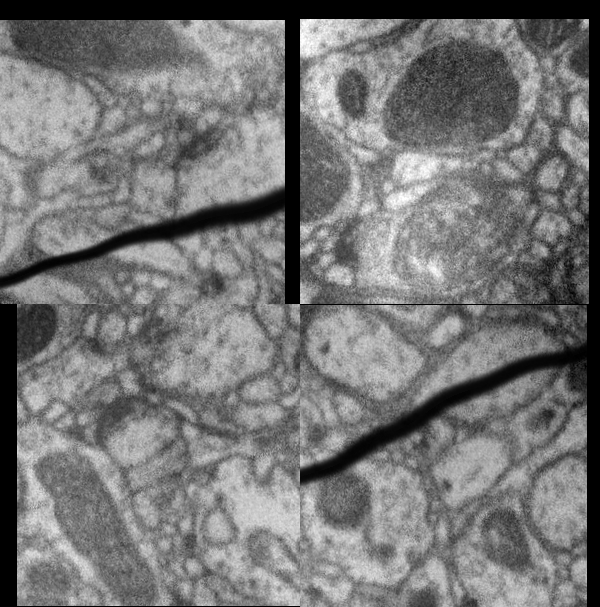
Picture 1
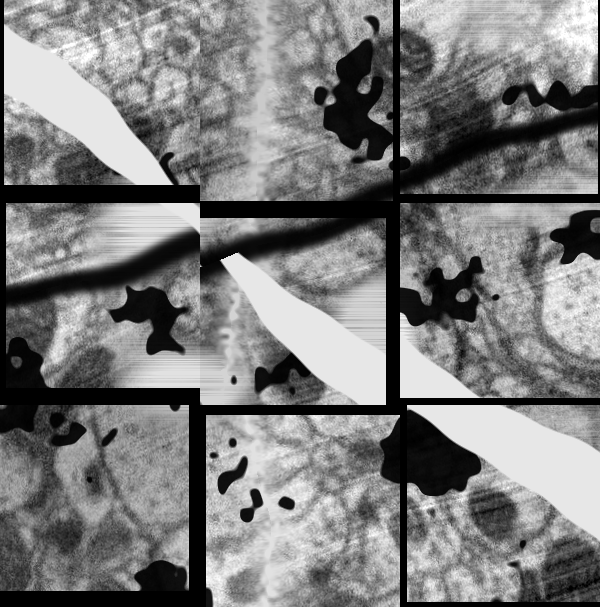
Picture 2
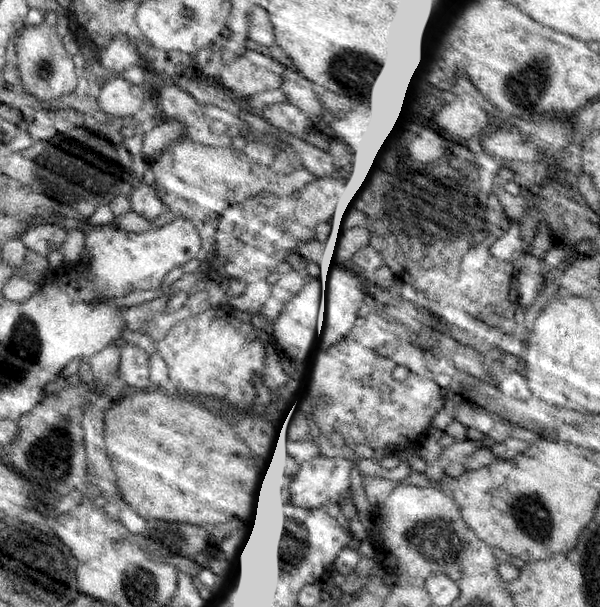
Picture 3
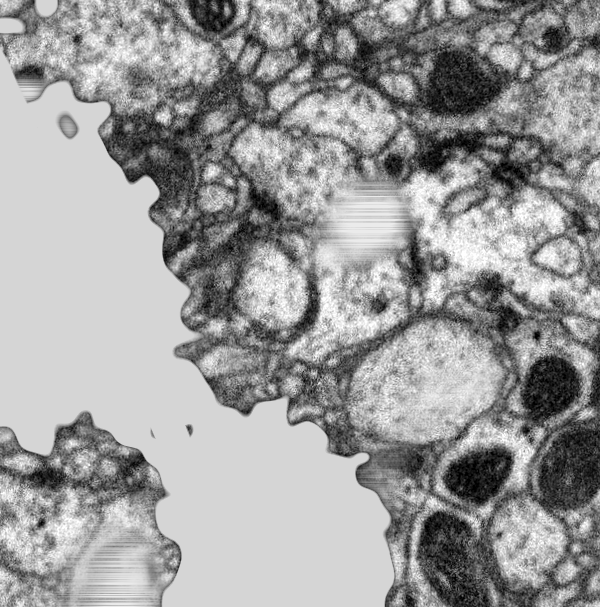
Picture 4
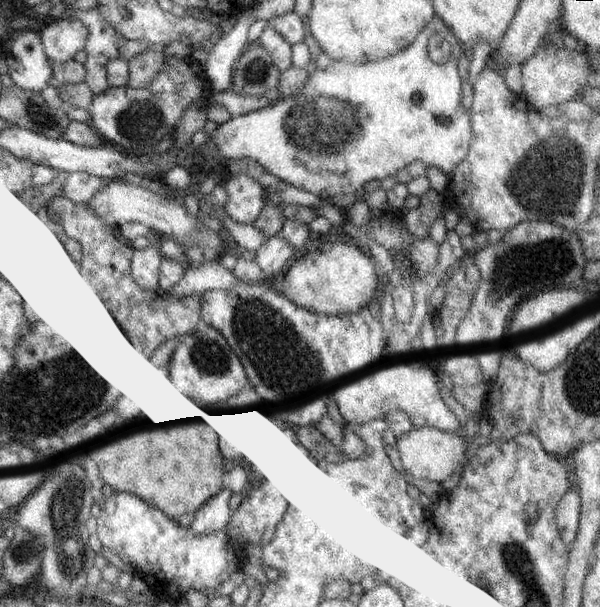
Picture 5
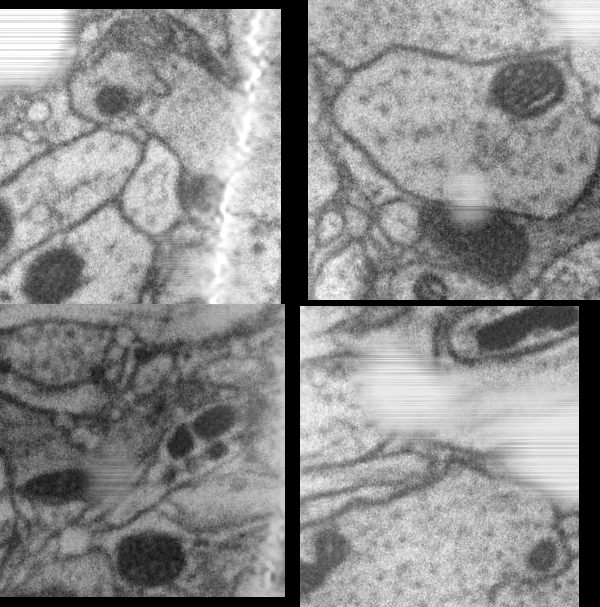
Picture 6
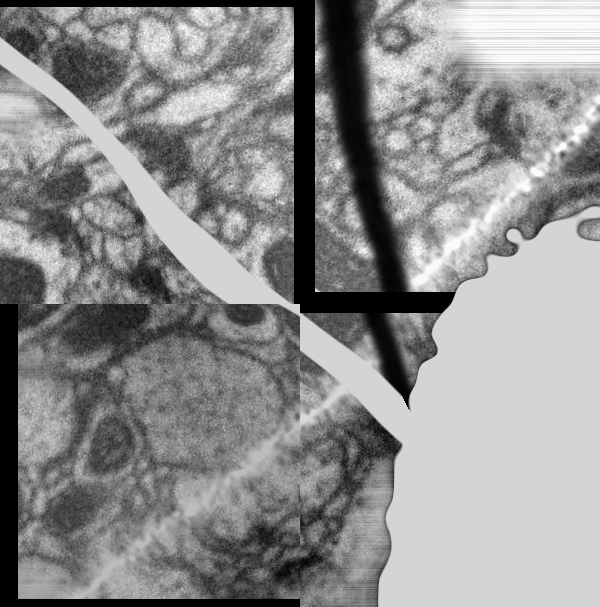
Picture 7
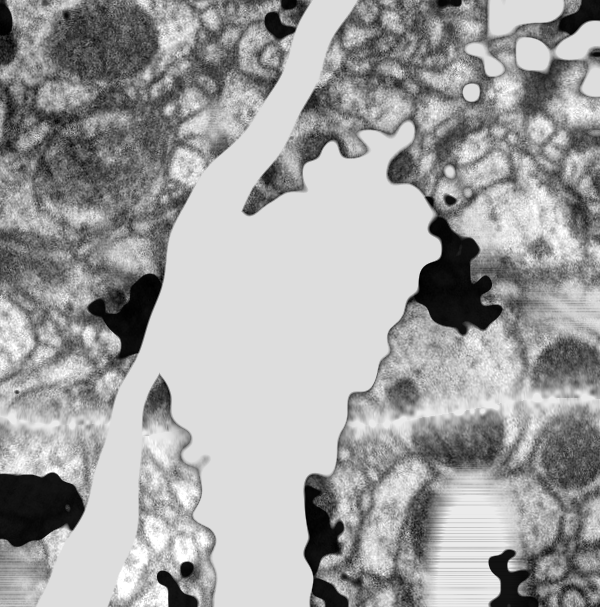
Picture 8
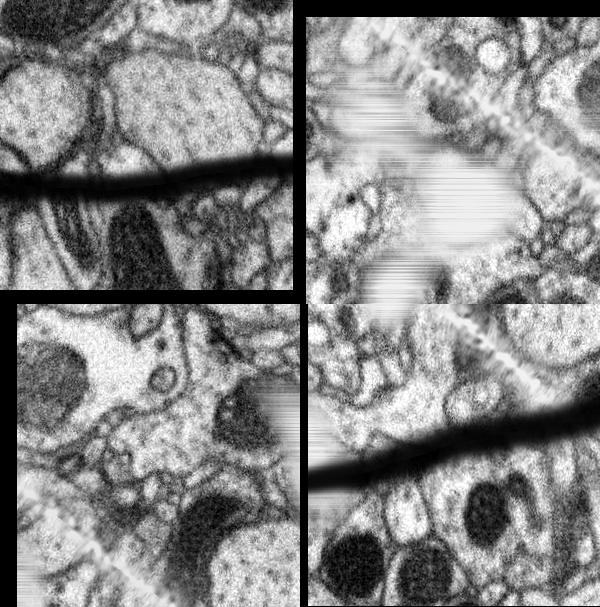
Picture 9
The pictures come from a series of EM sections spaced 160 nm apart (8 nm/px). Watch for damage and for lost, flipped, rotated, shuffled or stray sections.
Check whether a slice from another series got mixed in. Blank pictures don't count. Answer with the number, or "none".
6

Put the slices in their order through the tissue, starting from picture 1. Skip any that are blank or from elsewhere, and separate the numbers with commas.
1, 8, 4, 3, 2, 7, 5, 9

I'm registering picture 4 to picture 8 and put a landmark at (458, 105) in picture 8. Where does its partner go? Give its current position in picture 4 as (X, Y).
(441, 126)

